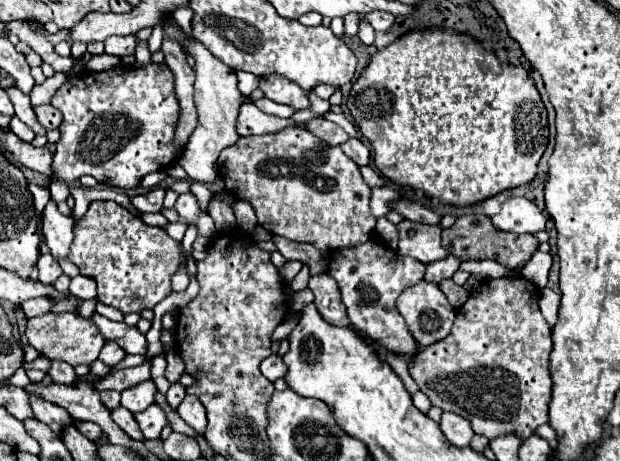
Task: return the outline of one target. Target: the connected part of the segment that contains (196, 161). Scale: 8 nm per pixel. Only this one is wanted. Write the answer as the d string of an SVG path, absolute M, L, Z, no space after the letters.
M166 19L162 23L164 35L174 35L174 39L182 39L182 45L188 55L194 55L196 59L196 83L194 83L194 105L198 111L198 125L194 133L188 139L188 145L184 147L182 157L178 159L180 167L186 171L186 175L192 181L200 183L212 183L218 179L218 155L222 149L234 145L240 135L236 133L236 119L238 119L238 109L242 105L242 93L236 87L236 73L230 71L220 59L216 59L202 43L198 41L188 41L182 33L182 29L172 23L172 19Z

